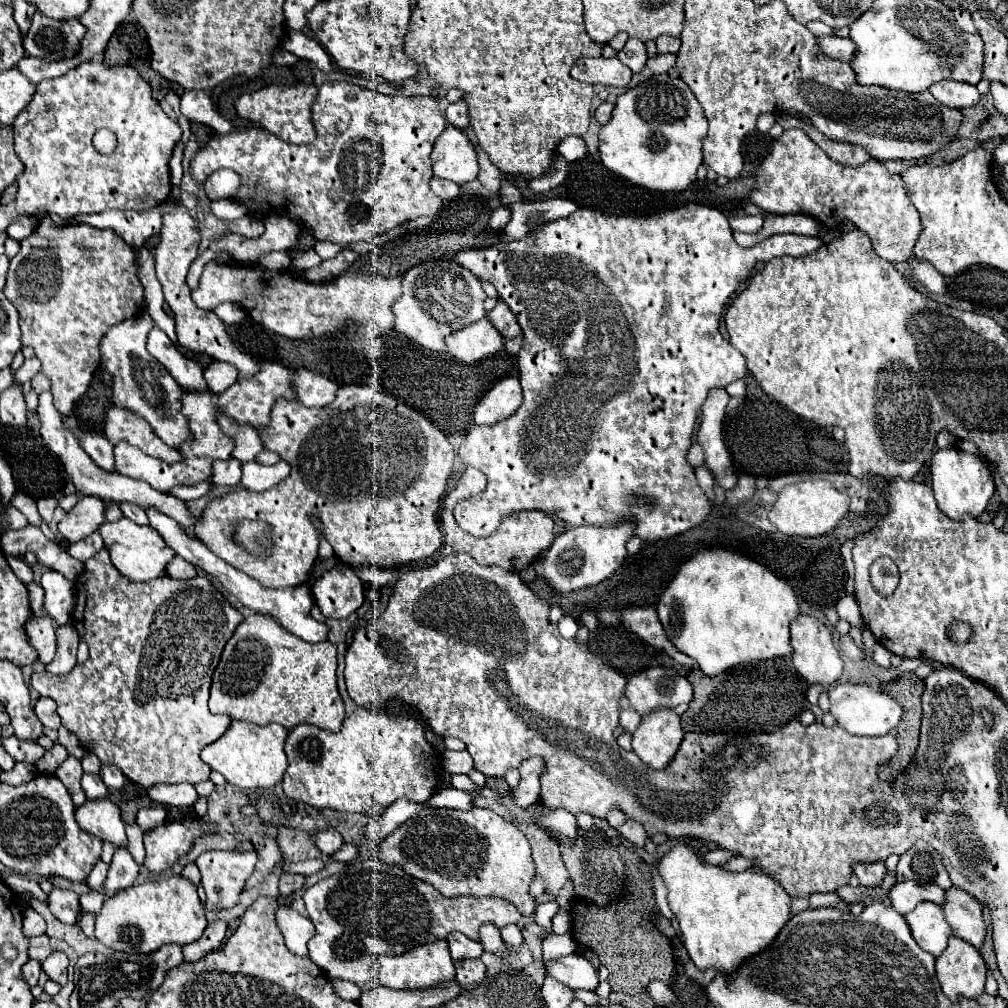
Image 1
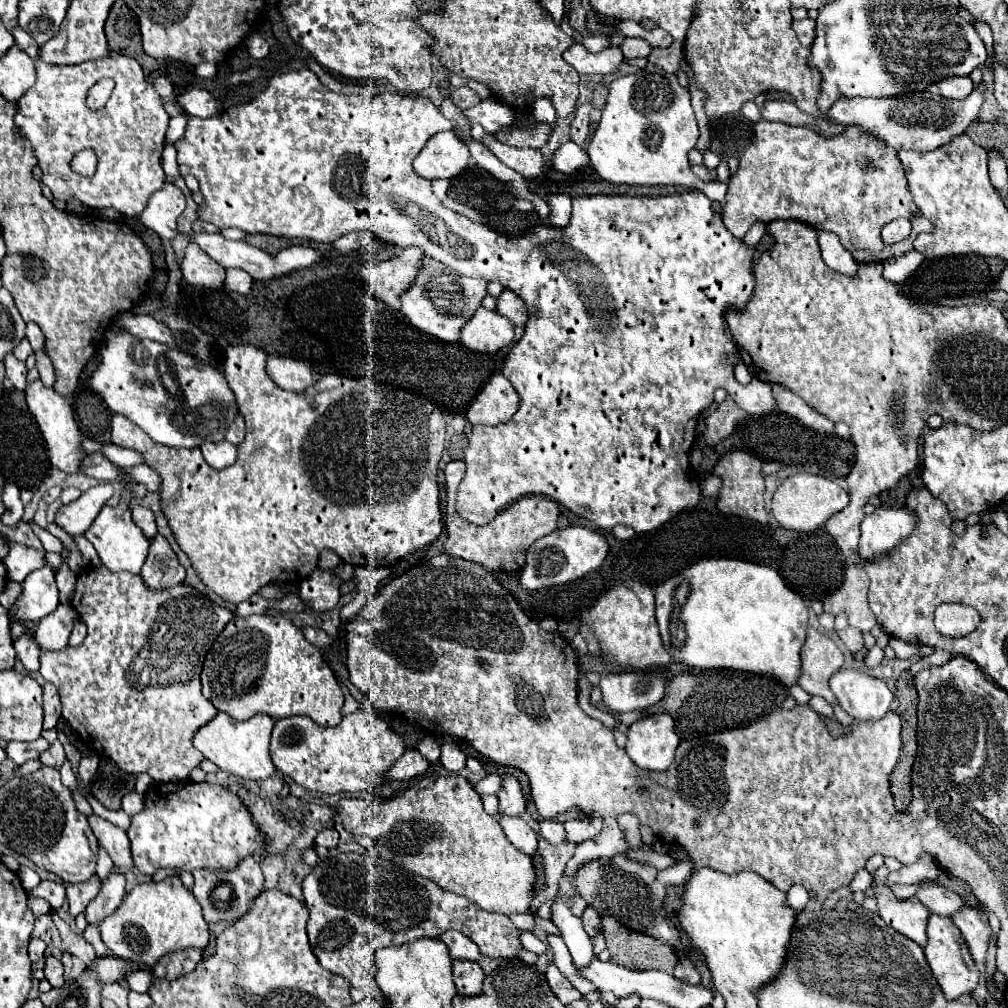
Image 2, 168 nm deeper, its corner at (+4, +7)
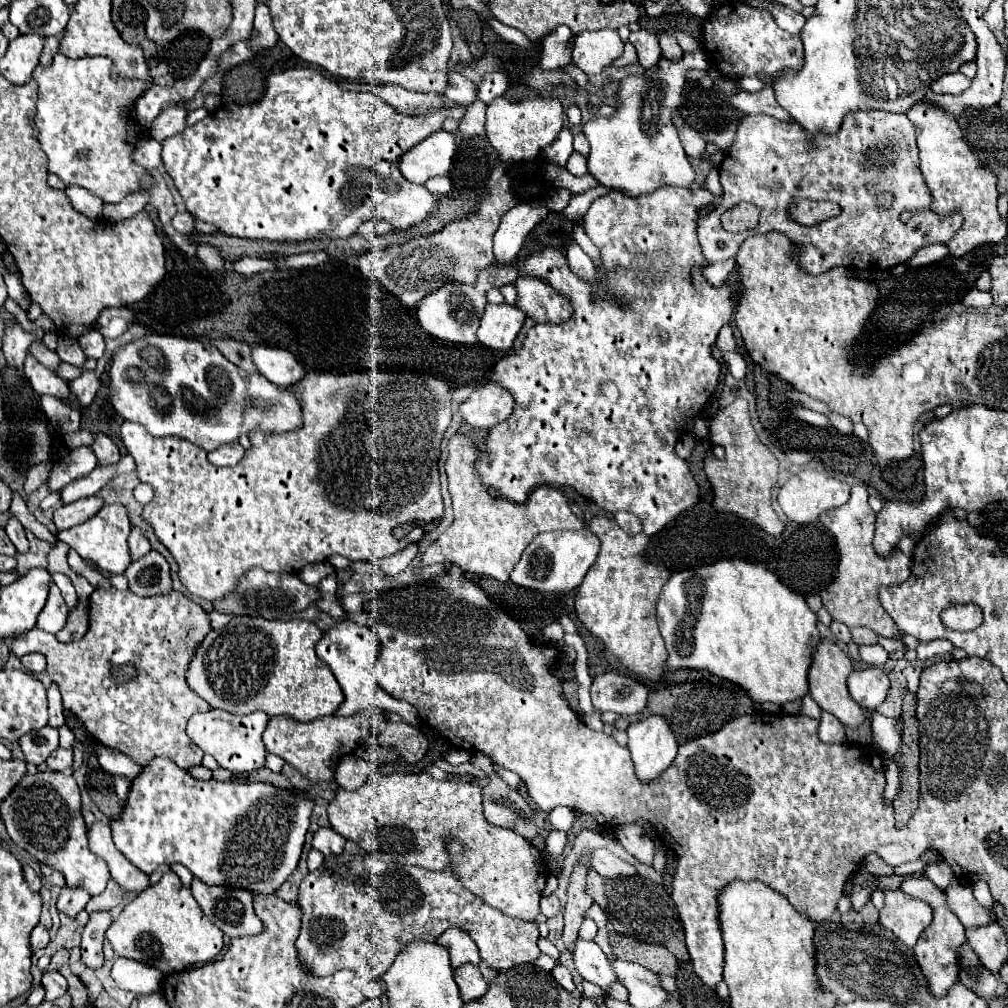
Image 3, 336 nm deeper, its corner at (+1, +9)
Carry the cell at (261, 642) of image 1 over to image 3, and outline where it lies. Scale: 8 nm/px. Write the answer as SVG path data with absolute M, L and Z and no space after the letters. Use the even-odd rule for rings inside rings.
M235 617L201 643L187 671L187 683L211 707L233 715L265 711L269 717L289 715L297 721L335 715L345 697L333 671L315 653L319 639L321 629L311 621Z

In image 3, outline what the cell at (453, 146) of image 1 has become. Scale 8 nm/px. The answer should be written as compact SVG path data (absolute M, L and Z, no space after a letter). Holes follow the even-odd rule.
M441 129L435 135L429 135L423 143L415 145L411 151L407 151L399 161L399 169L407 181L423 185L431 177L447 175L453 165L455 153L455 137Z

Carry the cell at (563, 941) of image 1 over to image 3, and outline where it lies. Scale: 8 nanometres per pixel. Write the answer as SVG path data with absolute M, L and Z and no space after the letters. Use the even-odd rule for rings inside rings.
M557 965L557 967L551 971L551 975L555 977L555 981L557 981L561 987L565 987L567 991L575 991L575 983L573 983L573 977L571 977L569 969L565 969L563 965Z

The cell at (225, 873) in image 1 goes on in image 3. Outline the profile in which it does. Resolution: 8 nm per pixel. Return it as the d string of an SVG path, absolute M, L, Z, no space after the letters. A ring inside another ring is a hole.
M193 879L191 891L205 917L225 935L241 937L263 931L263 923L253 911L255 893L249 889L207 885L201 879Z

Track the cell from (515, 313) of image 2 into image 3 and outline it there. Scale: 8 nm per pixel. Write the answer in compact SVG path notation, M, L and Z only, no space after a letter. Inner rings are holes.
M521 275L513 285L517 289L515 307L535 323L565 323L571 317L573 307L543 281Z

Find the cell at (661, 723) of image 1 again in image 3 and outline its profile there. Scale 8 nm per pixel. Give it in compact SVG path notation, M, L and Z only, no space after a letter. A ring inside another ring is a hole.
M651 715L631 723L627 735L635 773L641 781L657 779L671 767L677 755L677 741L663 715Z

